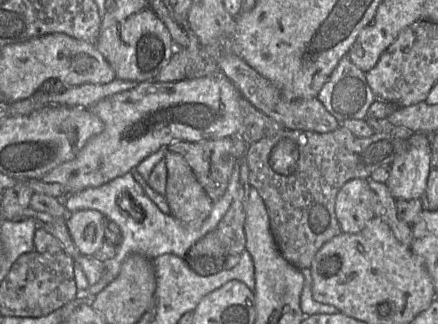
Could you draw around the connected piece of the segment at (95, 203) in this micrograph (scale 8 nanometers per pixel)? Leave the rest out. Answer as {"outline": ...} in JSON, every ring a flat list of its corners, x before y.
{"outline":[[236,136,232,138,235,148,236,163,234,165,228,186,224,195,218,201,214,202,209,216,199,227,189,227,178,221,171,214,163,213,146,195,131,171,122,176,116,177,99,187,87,188,73,194,69,194,64,198,64,205,70,213,88,209,97,210,102,213,103,216,106,216,114,221,120,228,122,234,122,241,120,245,116,247,115,256,103,263,104,271,101,278,94,285,89,285,89,291,92,296,96,296,117,277,120,267,128,255,137,253,152,260,162,254,171,253,178,257,187,258,186,256,189,248,206,233,215,230,236,195,239,182,240,165,242,160,245,158,248,147,248,144,240,137]]}

